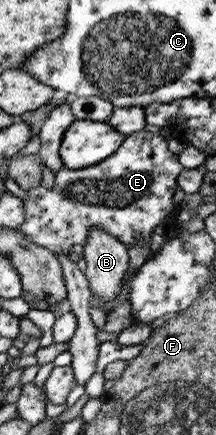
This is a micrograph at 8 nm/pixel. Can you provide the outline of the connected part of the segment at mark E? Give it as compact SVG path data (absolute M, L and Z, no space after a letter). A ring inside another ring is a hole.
M143 129L127 136L118 152L112 154L99 164L86 169L70 169L66 165L55 174L52 188L42 185L28 190L26 200L23 201L24 221L17 228L22 236L34 244L48 248L55 255L70 254L76 244L85 246L88 242L90 226L98 226L118 238L127 246L146 244L150 246L150 234L156 226L164 225L166 220L174 216L177 204L173 204L174 188L178 186L178 178L186 168L180 163L178 155L168 150L168 144L160 133Z

